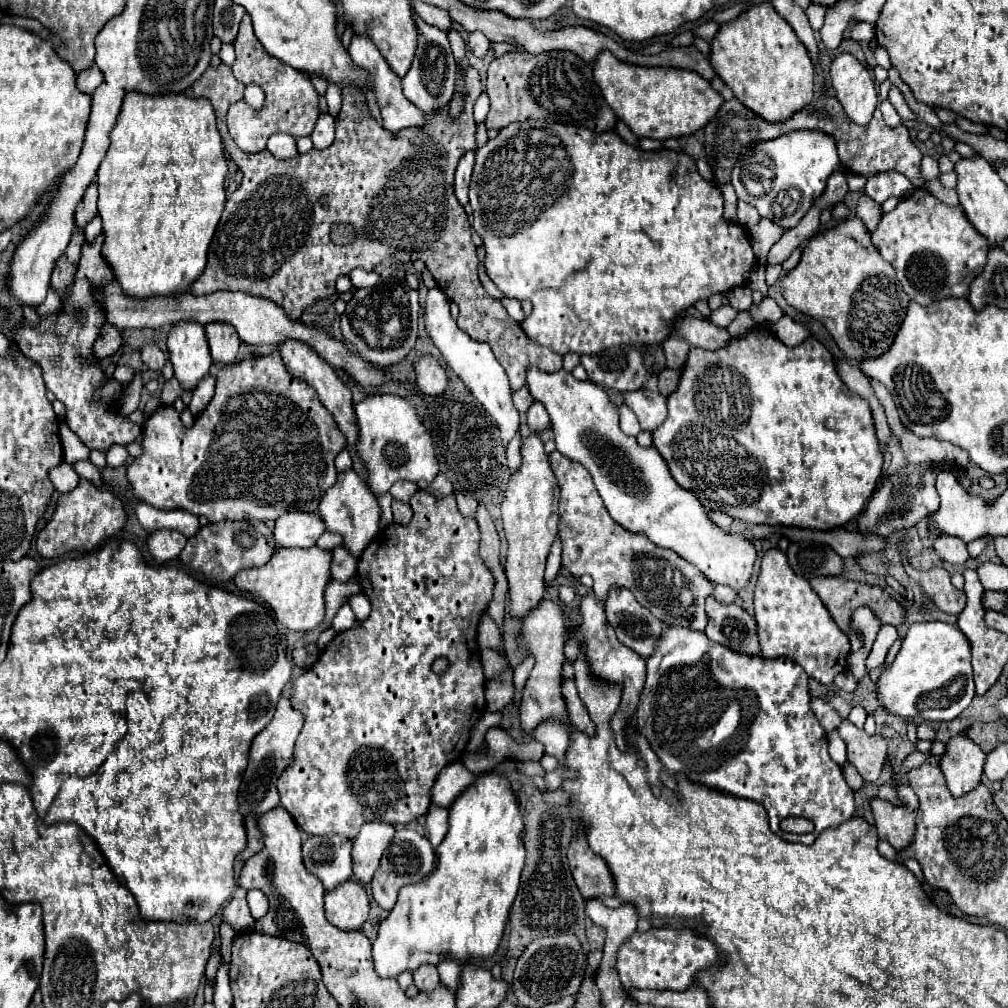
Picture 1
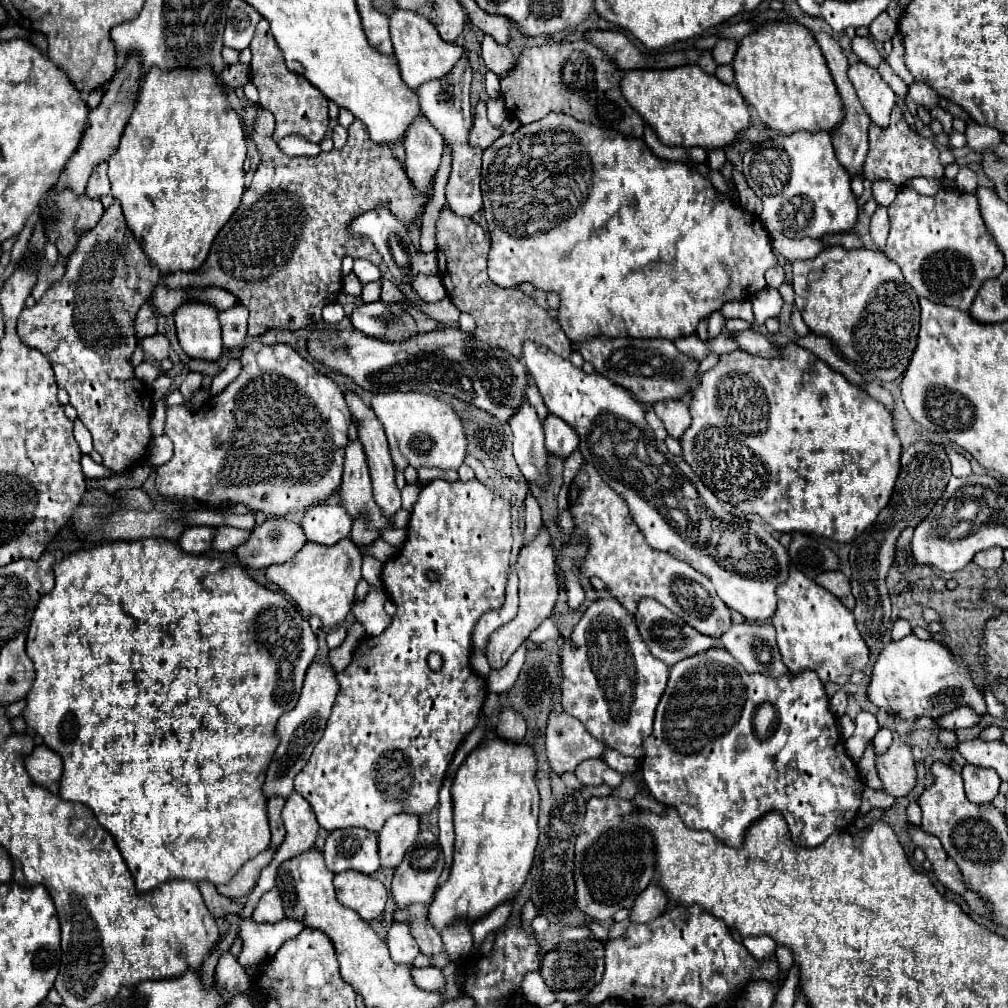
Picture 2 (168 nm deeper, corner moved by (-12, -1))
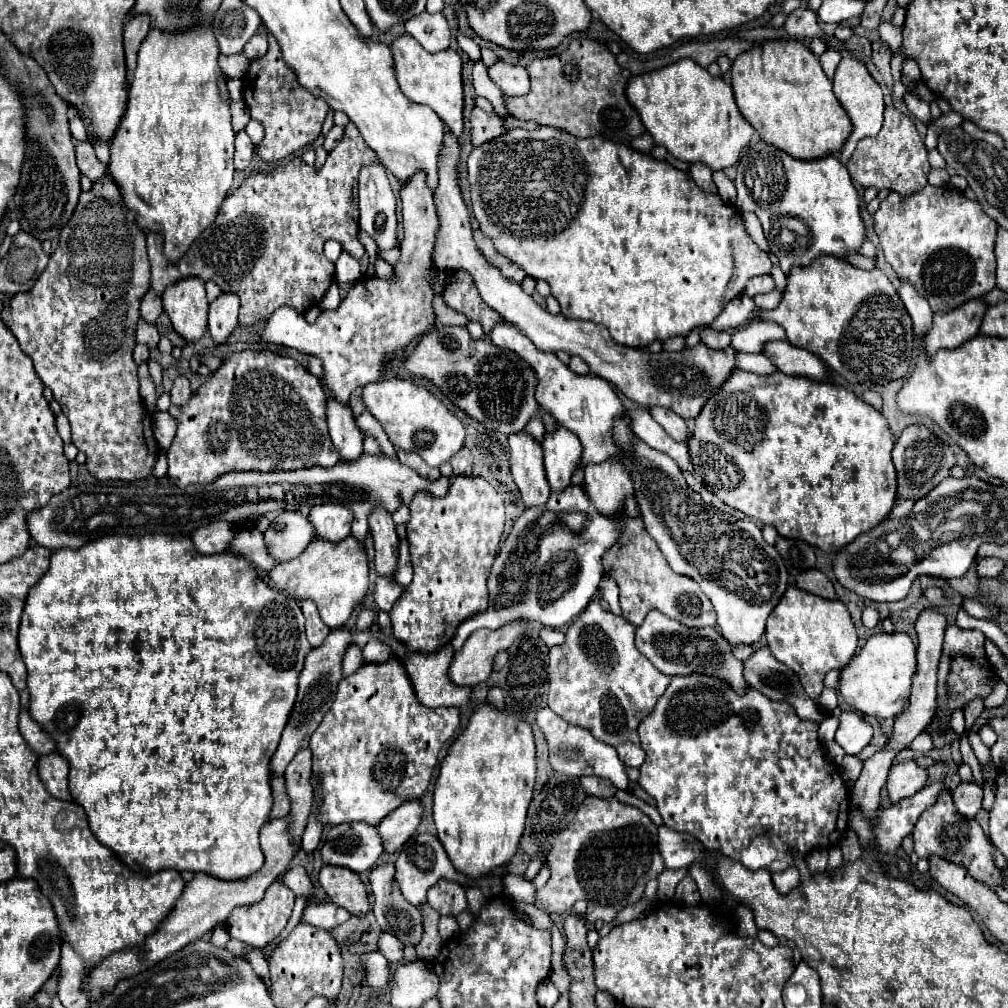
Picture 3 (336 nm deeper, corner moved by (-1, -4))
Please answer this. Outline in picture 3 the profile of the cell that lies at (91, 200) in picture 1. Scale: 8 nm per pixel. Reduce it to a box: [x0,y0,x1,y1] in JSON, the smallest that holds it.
[75,142,107,182]

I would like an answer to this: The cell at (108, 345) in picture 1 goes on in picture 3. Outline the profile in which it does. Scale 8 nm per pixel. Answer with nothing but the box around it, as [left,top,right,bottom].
[139,290,163,324]

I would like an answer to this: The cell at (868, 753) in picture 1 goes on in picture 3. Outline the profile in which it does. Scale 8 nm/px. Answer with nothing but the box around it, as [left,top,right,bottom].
[885,760,927,802]

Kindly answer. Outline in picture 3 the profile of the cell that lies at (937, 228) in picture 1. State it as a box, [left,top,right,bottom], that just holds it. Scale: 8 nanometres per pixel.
[875,184,997,312]

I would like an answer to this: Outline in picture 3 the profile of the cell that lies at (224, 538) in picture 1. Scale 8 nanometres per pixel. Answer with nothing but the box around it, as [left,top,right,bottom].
[265,512,315,562]

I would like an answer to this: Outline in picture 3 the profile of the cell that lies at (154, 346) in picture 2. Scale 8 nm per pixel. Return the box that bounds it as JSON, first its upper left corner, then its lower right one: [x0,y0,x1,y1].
[137,320,161,348]

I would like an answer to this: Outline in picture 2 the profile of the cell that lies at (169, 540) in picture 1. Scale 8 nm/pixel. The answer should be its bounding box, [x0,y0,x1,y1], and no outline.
[178,525,214,555]

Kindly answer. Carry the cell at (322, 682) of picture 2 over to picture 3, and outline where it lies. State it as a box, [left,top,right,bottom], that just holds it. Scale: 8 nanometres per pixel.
[269,628,353,774]

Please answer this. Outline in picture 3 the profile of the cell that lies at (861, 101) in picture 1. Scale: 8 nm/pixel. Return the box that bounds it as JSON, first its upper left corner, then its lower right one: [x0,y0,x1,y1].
[833,56,885,166]

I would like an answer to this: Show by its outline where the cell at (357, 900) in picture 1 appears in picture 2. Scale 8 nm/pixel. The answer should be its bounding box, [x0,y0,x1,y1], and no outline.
[334,871,386,921]

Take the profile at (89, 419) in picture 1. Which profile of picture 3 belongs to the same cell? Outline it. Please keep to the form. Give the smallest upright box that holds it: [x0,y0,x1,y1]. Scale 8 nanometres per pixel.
[1,174,159,480]

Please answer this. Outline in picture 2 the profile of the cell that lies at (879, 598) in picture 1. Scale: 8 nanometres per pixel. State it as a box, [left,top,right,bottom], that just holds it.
[814,571,854,611]

